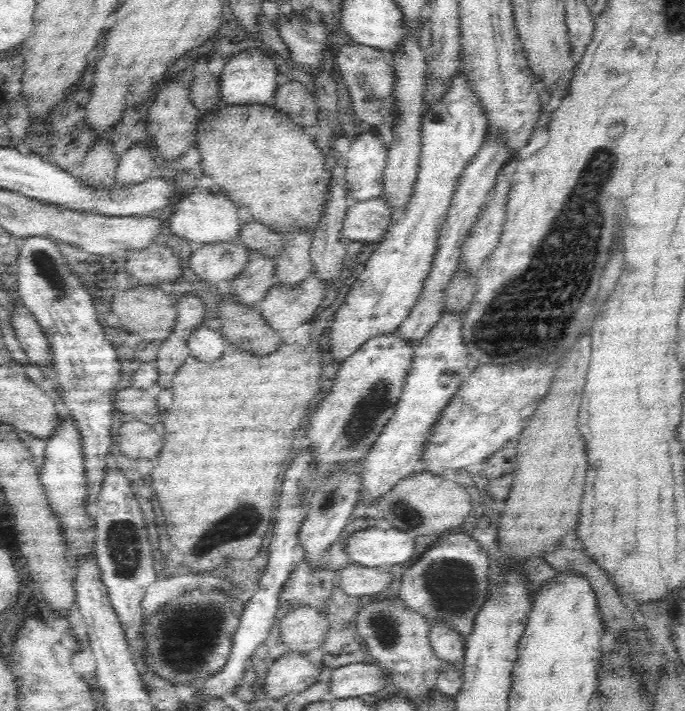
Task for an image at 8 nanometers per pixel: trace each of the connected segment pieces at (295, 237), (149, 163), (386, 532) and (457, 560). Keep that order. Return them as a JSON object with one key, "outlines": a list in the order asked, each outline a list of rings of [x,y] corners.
{"outlines":[[[[295,229],[282,236],[285,238],[284,250],[274,262],[275,283],[296,286],[313,272],[310,252],[312,235],[302,229]]],[[[131,143],[131,147],[123,154],[119,162],[117,162],[117,171],[115,172],[115,183],[117,186],[128,188],[128,186],[136,186],[136,184],[150,179],[150,173],[156,168],[153,156],[153,148],[148,149],[145,143]]],[[[395,528],[363,529],[347,539],[348,557],[366,568],[398,566],[408,562],[414,552],[415,539]]],[[[454,532],[440,535],[438,540],[420,556],[418,562],[411,564],[410,568],[402,574],[402,586],[399,588],[398,597],[406,610],[413,610],[421,614],[431,625],[429,641],[434,654],[445,664],[456,664],[463,662],[465,639],[472,634],[476,614],[480,612],[490,580],[490,570],[493,561],[485,553],[483,548],[469,535]]]]}

